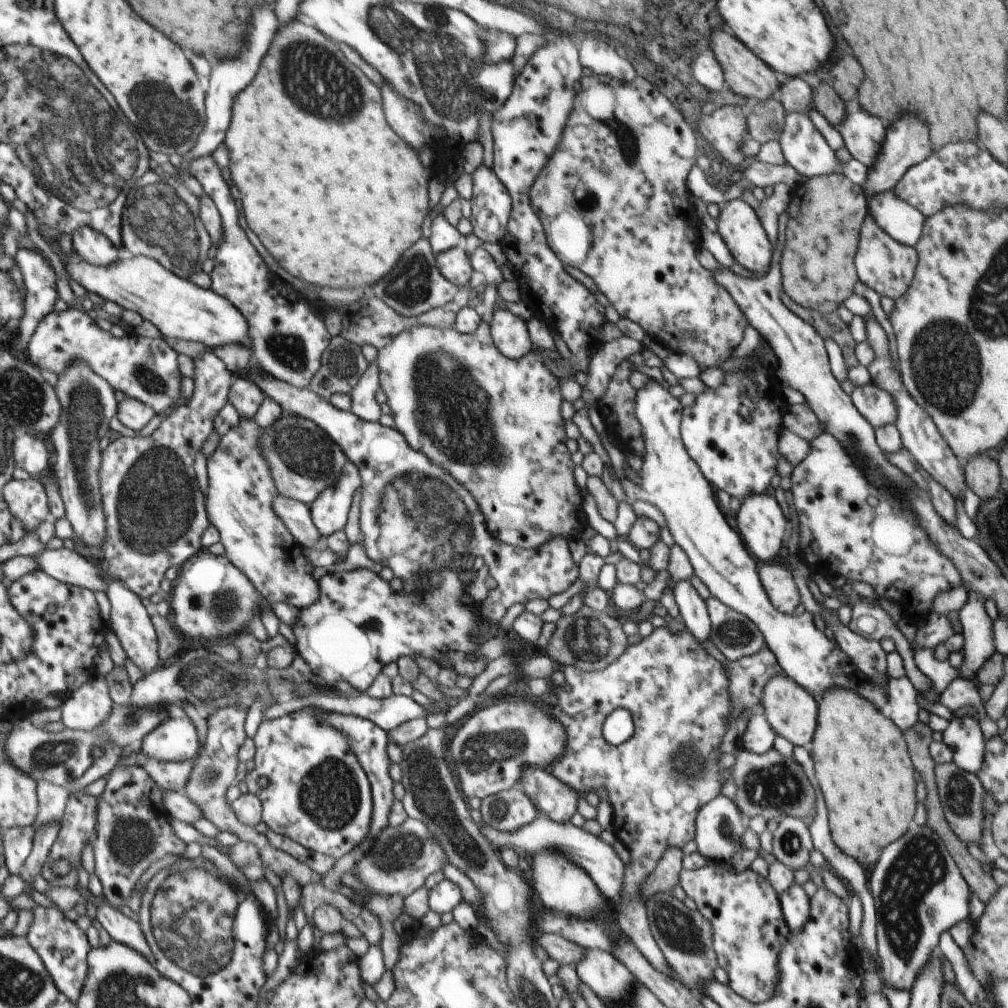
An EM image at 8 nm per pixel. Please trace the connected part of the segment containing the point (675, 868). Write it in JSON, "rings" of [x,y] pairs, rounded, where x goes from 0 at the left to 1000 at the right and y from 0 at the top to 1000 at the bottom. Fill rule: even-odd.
{"rings":[[[661,841],[657,851],[653,853],[653,858],[649,865],[647,865],[637,881],[635,881],[635,891],[637,894],[643,893],[647,887],[653,885],[667,885],[667,883],[674,877],[674,868],[677,861],[677,843],[675,841]]]}

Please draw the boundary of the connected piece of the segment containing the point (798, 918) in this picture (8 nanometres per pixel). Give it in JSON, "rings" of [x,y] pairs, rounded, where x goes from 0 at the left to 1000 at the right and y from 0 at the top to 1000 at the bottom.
{"rings":[[[789,876],[783,883],[772,887],[772,893],[783,924],[794,925],[804,909],[804,893],[800,885]]]}

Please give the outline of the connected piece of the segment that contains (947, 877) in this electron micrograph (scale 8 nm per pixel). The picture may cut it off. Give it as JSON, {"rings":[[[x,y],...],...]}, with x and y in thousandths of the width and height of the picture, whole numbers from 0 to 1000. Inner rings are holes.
{"rings":[[[919,817],[904,821],[873,847],[863,873],[859,876],[867,891],[870,913],[870,938],[877,974],[883,980],[903,983],[919,952],[930,944],[933,929],[952,914],[961,914],[962,881],[938,842],[937,833]]]}

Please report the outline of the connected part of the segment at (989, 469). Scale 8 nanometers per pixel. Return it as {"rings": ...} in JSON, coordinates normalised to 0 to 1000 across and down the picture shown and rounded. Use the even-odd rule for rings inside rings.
{"rings":[[[975,450],[965,453],[957,462],[959,484],[973,496],[987,493],[992,483],[993,467],[989,458]]]}

